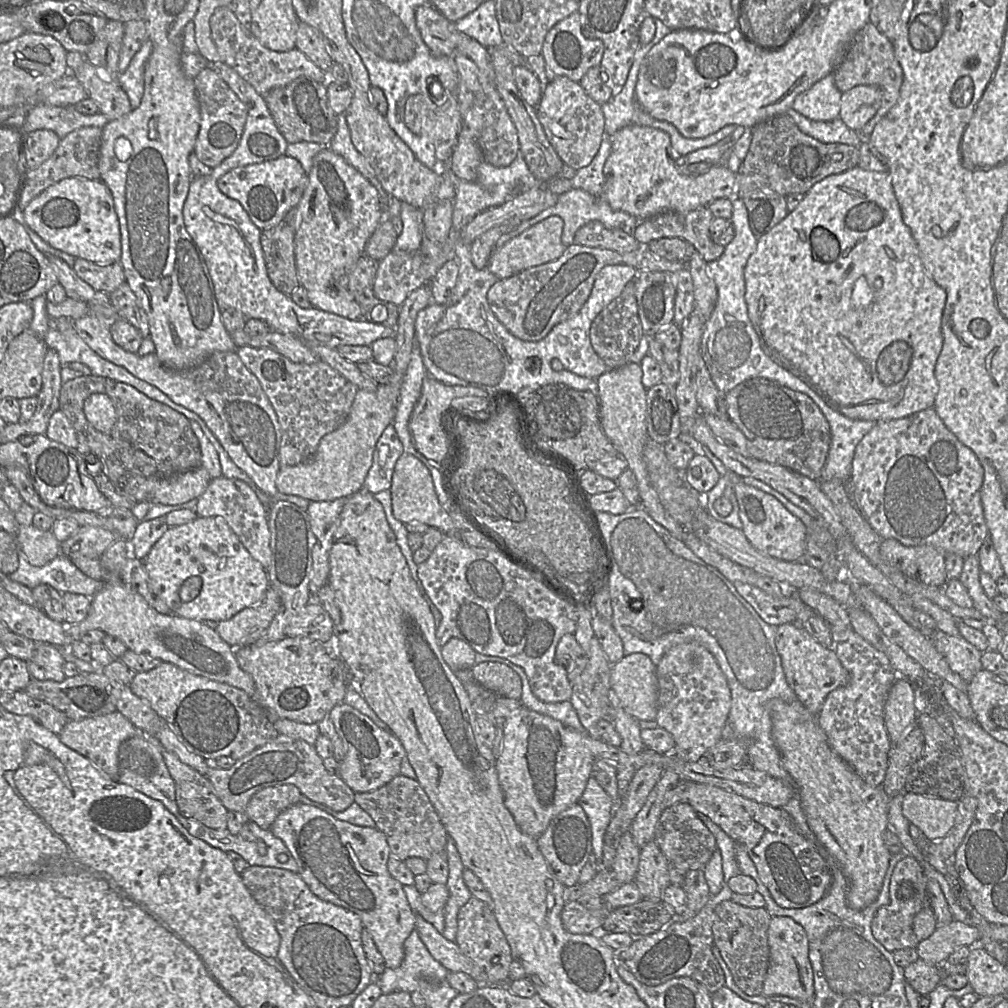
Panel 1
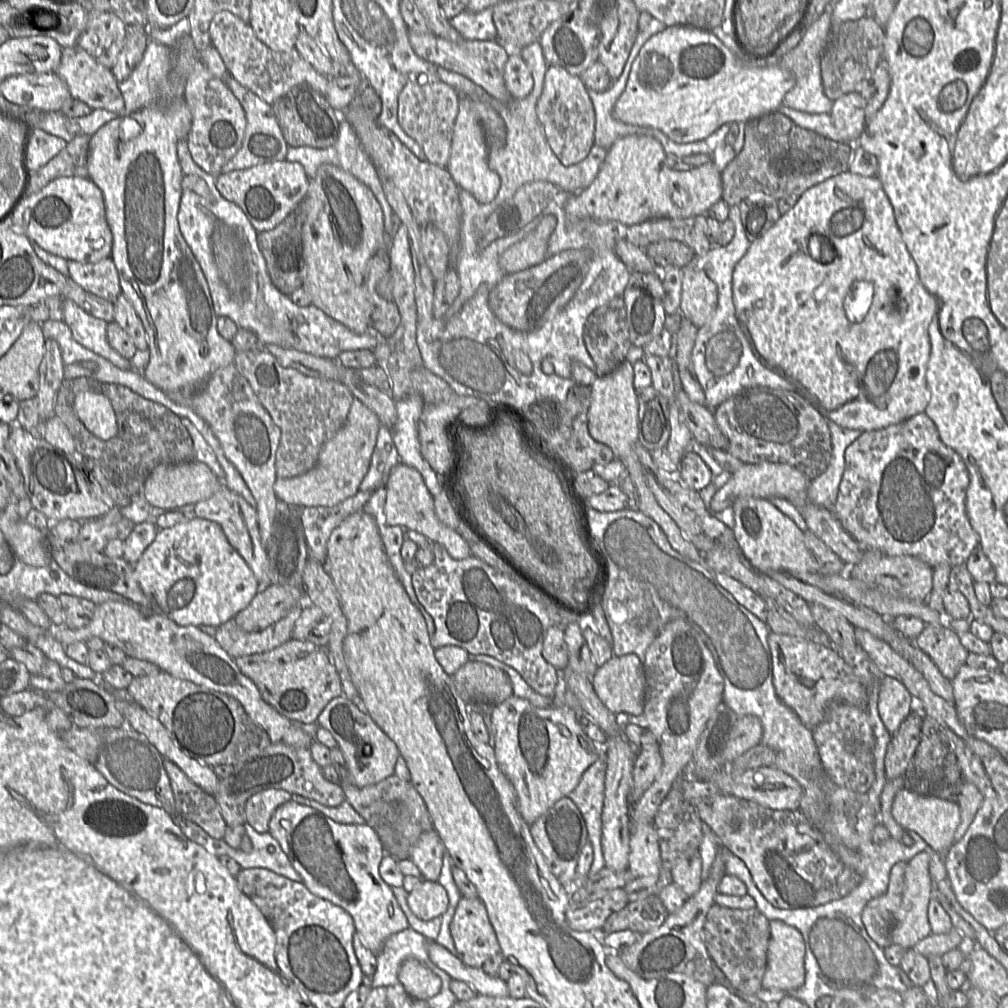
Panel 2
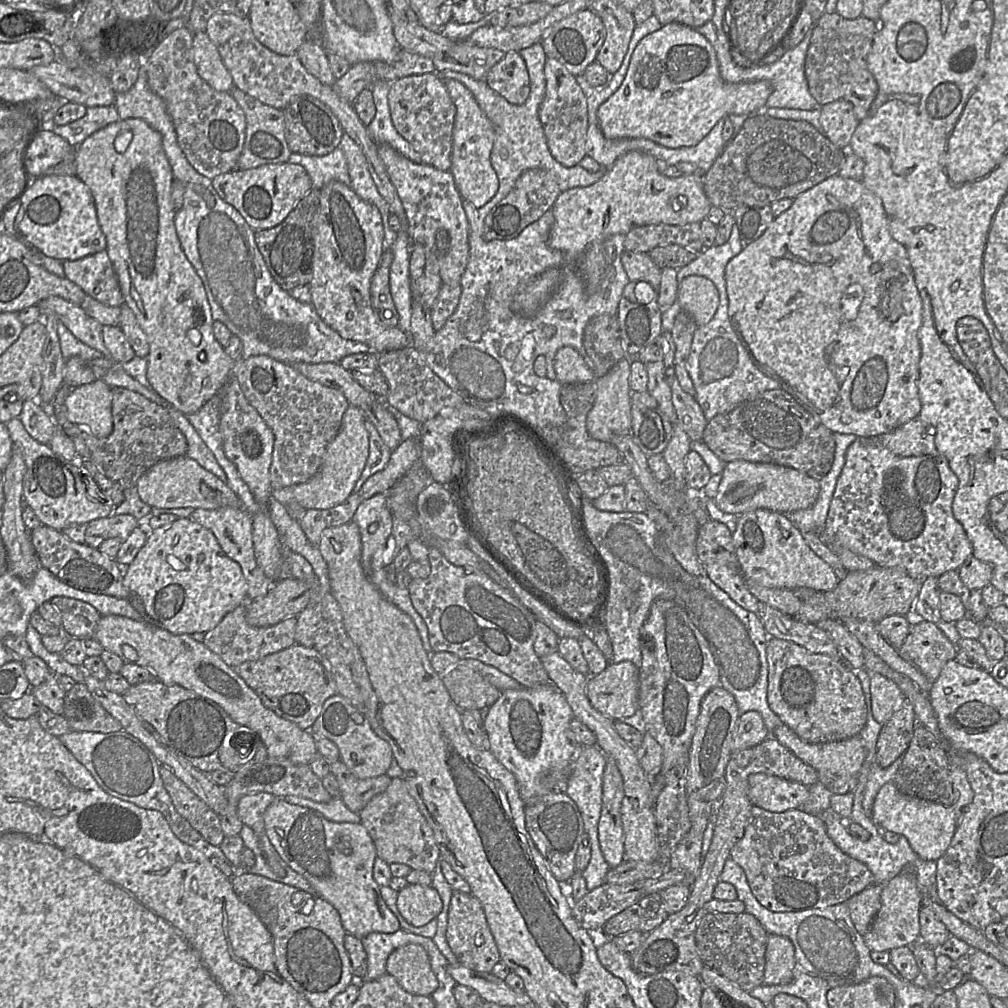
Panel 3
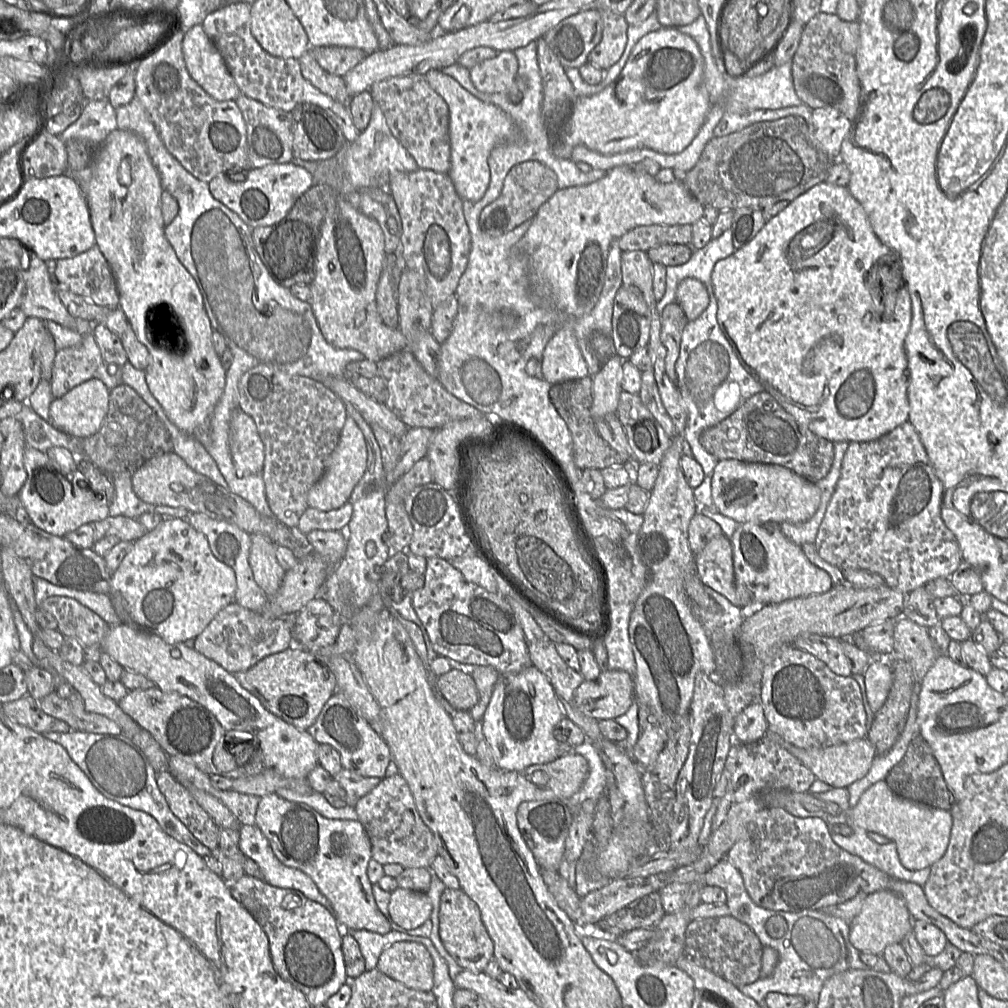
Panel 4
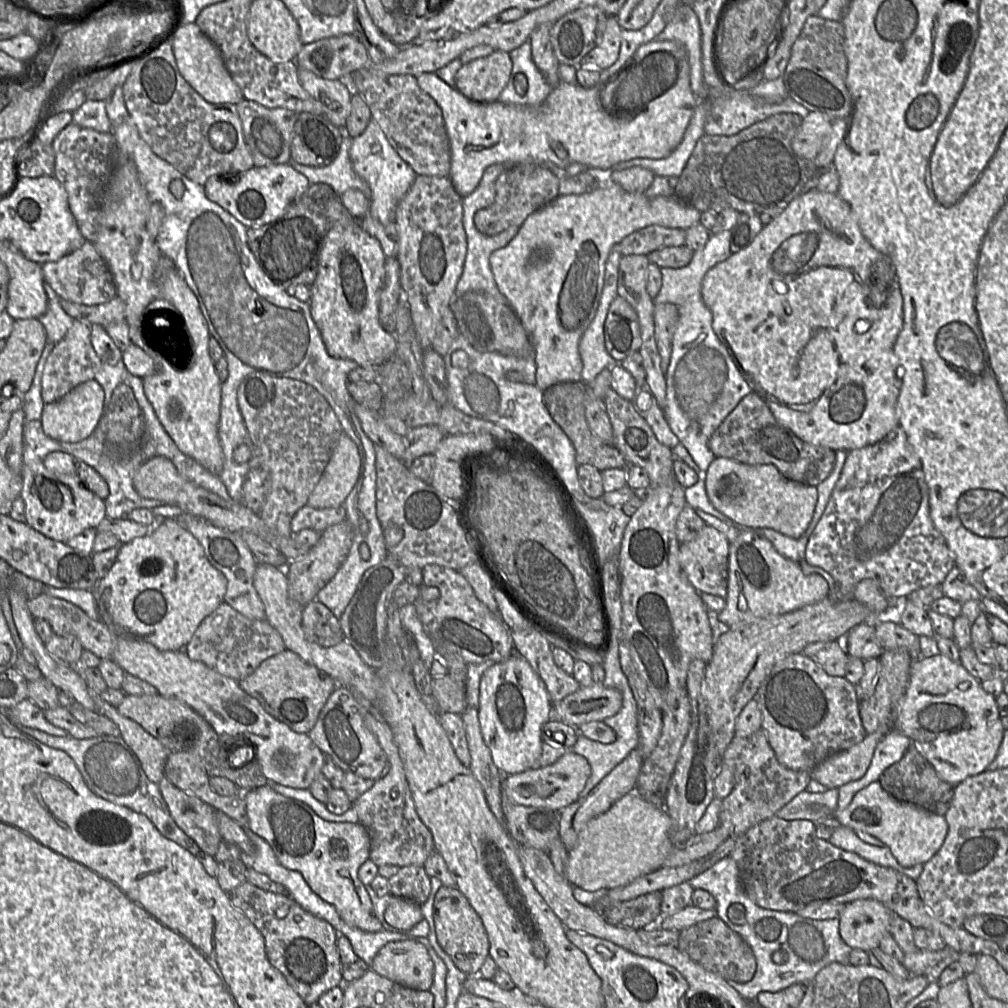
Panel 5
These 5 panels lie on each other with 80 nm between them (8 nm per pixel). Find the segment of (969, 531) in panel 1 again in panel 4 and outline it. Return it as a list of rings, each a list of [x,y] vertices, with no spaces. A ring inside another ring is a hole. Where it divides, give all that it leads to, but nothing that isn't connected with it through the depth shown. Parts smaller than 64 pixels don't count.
[[[907,420],[882,437],[866,442],[850,442],[844,455],[841,474],[835,490],[827,506],[825,515],[820,524],[814,545],[819,556],[839,568],[840,570],[867,570],[880,575],[891,588],[904,594],[909,594],[920,586],[937,578],[949,578],[963,561],[961,550],[954,533],[945,525],[941,517],[943,485],[937,477],[935,470],[927,455],[926,449],[914,426]]]

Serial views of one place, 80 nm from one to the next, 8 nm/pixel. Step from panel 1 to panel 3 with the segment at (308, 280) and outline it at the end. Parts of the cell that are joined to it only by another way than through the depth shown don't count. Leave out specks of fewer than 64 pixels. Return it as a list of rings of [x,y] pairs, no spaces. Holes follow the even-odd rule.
[[[332,181],[320,189],[319,208],[312,221],[312,239],[312,279],[308,285],[311,304],[320,318],[342,338],[367,344],[377,354],[411,345],[409,334],[398,327],[384,325],[371,304],[371,279],[385,250],[382,216],[378,208],[361,199],[350,185]]]

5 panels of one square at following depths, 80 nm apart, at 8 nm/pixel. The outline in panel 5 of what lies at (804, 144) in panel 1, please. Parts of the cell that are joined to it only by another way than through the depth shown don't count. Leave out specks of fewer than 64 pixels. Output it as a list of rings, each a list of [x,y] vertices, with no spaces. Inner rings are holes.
[[[778,113],[734,135],[704,134],[676,179],[673,195],[700,212],[734,209],[762,214],[816,189],[821,175],[829,168],[818,167],[792,149],[791,142],[802,120],[795,113]]]

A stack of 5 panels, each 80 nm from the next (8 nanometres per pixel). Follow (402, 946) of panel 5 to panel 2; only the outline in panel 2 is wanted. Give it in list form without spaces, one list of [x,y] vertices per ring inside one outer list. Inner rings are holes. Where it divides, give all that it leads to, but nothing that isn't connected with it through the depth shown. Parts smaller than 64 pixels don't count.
[[[414,958],[405,959],[398,970],[398,981],[411,997],[428,1000],[439,993],[441,979]]]

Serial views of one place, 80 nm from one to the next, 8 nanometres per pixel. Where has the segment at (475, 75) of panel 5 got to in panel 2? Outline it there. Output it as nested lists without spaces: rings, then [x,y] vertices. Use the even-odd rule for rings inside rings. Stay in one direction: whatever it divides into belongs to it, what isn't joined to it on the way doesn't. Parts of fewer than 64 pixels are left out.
[[[517,52],[509,55],[504,68],[504,81],[514,100],[526,98],[533,89],[534,80],[531,71]]]

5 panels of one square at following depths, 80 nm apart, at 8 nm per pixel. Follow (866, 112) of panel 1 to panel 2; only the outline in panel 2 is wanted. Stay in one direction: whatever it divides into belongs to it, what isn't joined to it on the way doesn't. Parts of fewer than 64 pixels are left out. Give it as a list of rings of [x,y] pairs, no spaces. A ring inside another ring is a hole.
[[[850,92],[834,101],[830,117],[842,143],[857,145],[865,128],[865,101],[863,97]]]

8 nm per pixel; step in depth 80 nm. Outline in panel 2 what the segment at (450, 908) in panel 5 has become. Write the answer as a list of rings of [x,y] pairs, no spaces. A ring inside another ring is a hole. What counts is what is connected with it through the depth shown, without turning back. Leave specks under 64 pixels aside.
[[[461,897],[450,923],[450,933],[454,941],[455,955],[464,964],[481,969],[490,976],[498,976],[504,956],[495,930],[489,921],[486,907],[480,898]]]

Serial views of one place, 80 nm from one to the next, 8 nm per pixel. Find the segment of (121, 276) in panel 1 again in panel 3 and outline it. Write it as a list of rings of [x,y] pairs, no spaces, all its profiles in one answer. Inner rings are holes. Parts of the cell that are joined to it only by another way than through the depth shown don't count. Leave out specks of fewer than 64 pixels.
[[[101,251],[78,260],[63,261],[64,277],[95,300],[121,307],[124,299],[117,275],[107,252]]]

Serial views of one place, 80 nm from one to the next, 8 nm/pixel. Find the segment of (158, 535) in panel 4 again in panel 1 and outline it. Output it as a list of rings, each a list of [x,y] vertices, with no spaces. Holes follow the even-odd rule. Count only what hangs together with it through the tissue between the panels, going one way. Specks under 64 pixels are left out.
[[[197,517],[186,524],[169,527],[153,545],[148,555],[144,558],[143,563],[148,574],[151,592],[160,597],[167,604],[172,615],[199,622],[212,621],[218,623],[220,621],[229,620],[244,608],[260,603],[264,599],[267,589],[270,587],[268,570],[250,555],[237,535],[231,530],[222,517]]]

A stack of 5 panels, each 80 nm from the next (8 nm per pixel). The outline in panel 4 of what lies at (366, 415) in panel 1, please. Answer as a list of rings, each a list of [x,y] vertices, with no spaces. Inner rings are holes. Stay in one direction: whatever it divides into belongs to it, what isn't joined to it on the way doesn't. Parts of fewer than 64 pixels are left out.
[[[347,415],[339,441],[328,459],[324,474],[308,492],[308,506],[329,511],[344,505],[349,501],[354,487],[363,476],[366,463],[367,448],[364,435],[355,420]]]

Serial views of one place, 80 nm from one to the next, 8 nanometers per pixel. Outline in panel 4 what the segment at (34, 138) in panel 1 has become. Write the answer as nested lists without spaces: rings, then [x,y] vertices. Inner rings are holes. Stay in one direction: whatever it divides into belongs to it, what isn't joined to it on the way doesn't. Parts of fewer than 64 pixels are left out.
[[[44,132],[23,154],[23,169],[28,179],[45,179],[67,173],[65,141]]]

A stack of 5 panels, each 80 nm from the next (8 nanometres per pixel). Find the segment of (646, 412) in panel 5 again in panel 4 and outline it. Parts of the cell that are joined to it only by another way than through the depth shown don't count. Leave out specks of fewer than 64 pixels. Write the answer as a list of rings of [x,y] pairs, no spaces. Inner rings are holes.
[[[652,367],[642,372],[641,388],[638,394],[643,405],[651,412],[654,418],[663,427],[666,434],[671,439],[675,438],[678,433],[661,400]]]

